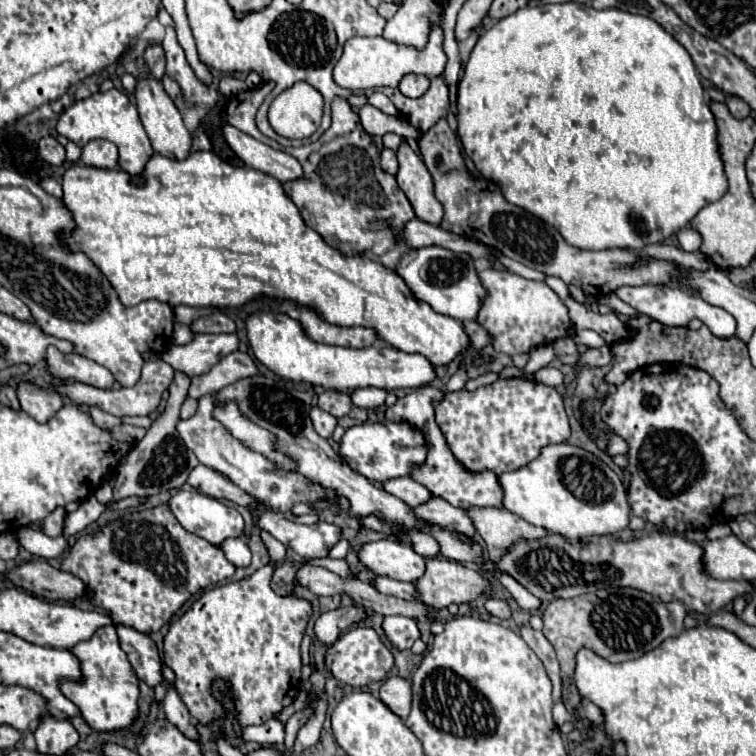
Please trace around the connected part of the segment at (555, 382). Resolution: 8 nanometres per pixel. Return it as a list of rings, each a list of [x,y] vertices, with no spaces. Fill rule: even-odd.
[[[546,366],[546,368],[540,368],[538,372],[534,372],[534,380],[536,380],[536,382],[542,382],[542,384],[548,384],[548,386],[558,388],[558,386],[562,386],[564,376],[562,376],[562,372],[560,372],[558,368]]]

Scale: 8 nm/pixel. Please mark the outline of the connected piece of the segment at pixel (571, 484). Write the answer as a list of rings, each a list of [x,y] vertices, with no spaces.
[[[544,446],[540,456],[528,466],[506,472],[498,480],[504,488],[506,510],[568,540],[608,534],[616,536],[628,528],[630,508],[622,480],[610,466],[578,446]]]

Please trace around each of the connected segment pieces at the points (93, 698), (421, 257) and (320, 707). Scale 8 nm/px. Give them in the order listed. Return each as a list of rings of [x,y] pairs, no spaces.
[[[116,626],[98,628],[90,640],[76,644],[72,652],[80,660],[82,680],[62,680],[60,690],[64,692],[64,696],[80,708],[82,718],[96,732],[114,732],[130,728],[138,718],[138,678],[118,644]]]
[[[440,246],[408,250],[400,258],[396,266],[396,274],[408,284],[408,288],[418,300],[430,304],[432,310],[436,310],[438,314],[456,318],[460,322],[474,320],[484,300],[484,288],[478,280],[476,268],[468,254],[456,254]]]
[[[320,698],[316,708],[314,708],[314,712],[308,718],[308,722],[298,732],[298,738],[296,738],[296,744],[294,744],[294,752],[296,754],[300,754],[304,748],[310,748],[310,746],[314,746],[318,742],[320,726],[322,726],[324,716],[326,716],[326,708],[328,708],[326,698]]]

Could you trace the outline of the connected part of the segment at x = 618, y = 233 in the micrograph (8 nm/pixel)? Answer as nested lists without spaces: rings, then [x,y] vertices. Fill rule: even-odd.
[[[576,2],[566,4],[546,4],[546,6],[526,6],[518,12],[502,18],[490,30],[486,30],[466,66],[464,76],[458,82],[458,136],[462,140],[464,152],[476,164],[480,174],[500,186],[504,198],[534,216],[540,216],[546,224],[552,224],[568,244],[584,250],[606,250],[606,248],[630,248],[642,250],[646,244],[656,244],[684,226],[690,224],[692,216],[710,202],[716,202],[728,190],[728,180],[724,174],[724,162],[718,152],[718,130],[710,106],[704,100],[704,90],[698,80],[698,72],[688,56],[686,48],[678,44],[656,20],[622,12],[616,8],[594,10],[580,6]]]

